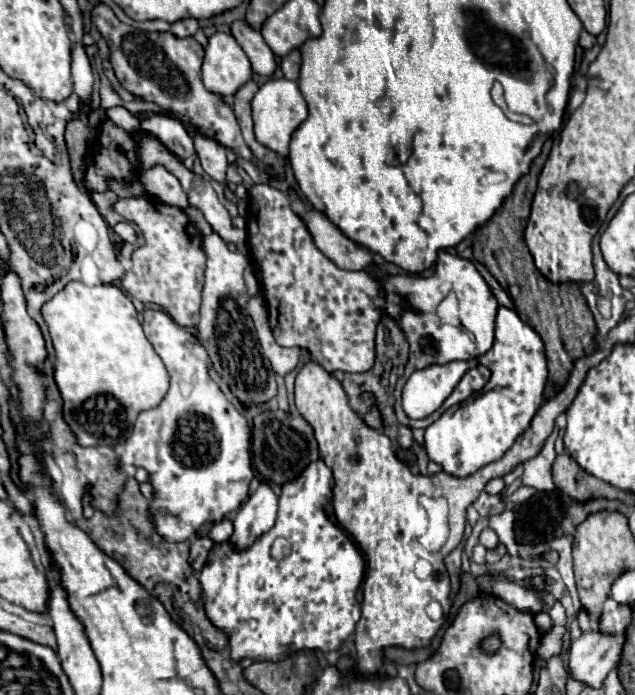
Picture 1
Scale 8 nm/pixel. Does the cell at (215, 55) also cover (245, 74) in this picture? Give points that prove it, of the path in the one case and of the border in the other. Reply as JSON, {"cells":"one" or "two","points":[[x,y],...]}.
{"cells":"one","points":[[217,54]]}

